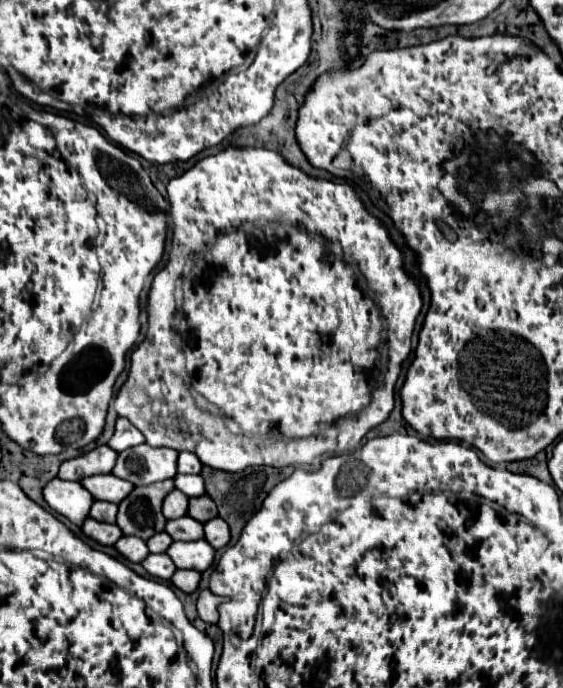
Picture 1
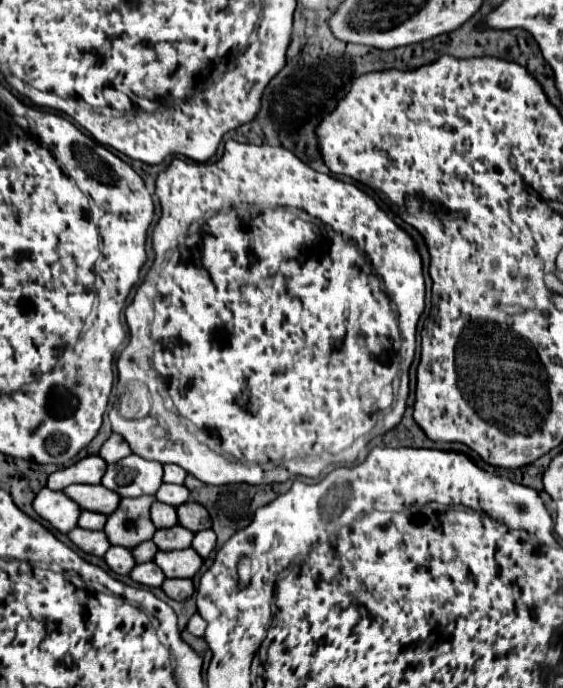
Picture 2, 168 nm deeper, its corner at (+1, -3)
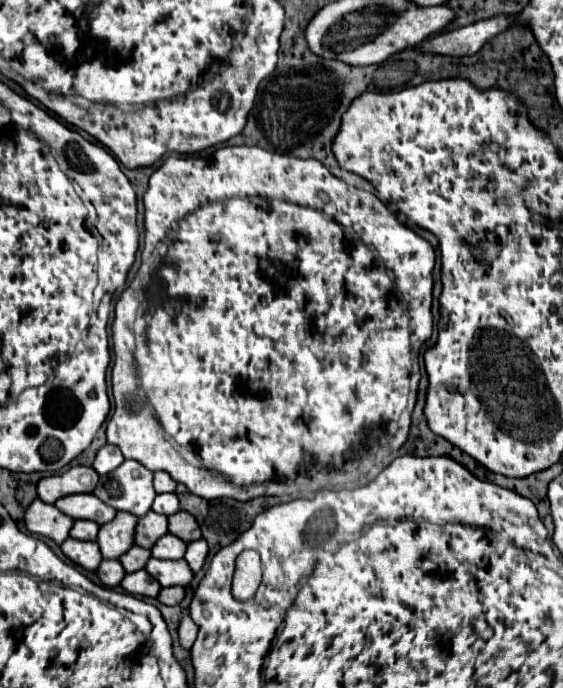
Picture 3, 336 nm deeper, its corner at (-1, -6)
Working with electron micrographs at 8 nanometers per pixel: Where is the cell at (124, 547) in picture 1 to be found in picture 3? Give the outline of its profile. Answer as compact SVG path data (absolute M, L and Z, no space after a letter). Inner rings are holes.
M103 559L97 573L105 587L117 587L125 577L125 569L121 567L119 559Z

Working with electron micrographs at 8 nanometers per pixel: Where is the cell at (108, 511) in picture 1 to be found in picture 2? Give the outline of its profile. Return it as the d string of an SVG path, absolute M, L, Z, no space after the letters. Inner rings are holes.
M83 510L81 516L79 516L77 526L85 528L85 530L103 530L105 520L107 518L103 514L99 514L99 512L87 512L87 510Z

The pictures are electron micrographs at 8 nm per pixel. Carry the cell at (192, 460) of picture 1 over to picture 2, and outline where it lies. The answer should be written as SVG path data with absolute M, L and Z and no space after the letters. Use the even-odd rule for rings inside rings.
M173 464L163 466L163 482L167 482L167 484L183 484L185 476L187 474L183 472L183 468L175 468Z

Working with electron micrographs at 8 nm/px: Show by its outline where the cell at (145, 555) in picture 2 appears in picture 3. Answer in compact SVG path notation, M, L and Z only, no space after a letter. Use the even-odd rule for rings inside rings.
M133 545L127 553L123 553L123 555L119 557L119 561L123 563L123 567L125 567L127 573L133 573L133 571L143 569L145 563L149 561L149 557L151 557L151 549L143 549L143 547Z

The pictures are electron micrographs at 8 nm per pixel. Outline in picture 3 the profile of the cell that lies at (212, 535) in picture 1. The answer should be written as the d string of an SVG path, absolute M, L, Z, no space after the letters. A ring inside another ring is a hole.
M199 539L199 541L189 543L187 553L185 553L185 559L187 559L189 567L193 569L193 573L199 573L199 571L201 571L207 553L209 553L209 545L207 545L205 539Z

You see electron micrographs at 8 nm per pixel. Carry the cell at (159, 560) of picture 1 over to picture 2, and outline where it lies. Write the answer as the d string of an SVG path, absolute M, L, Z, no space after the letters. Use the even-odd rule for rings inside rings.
M145 562L145 564L137 564L131 572L129 572L129 578L141 586L147 586L147 588L159 588L165 580L161 568L155 566L155 562Z

